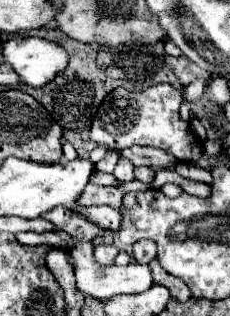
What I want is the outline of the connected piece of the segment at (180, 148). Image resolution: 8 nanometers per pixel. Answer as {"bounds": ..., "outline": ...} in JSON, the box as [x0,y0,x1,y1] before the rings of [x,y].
{"bounds":[90,83,202,163],"outline":[[[168,83],[148,87],[142,93],[134,93],[120,87],[102,101],[94,117],[90,137],[92,141],[116,151],[132,145],[144,145],[172,153],[182,163],[198,161],[202,157],[202,139],[194,135],[194,151],[192,151],[192,129],[188,121],[180,119],[178,113],[180,105],[182,105],[182,93]]]}

